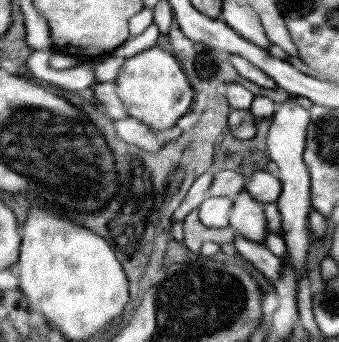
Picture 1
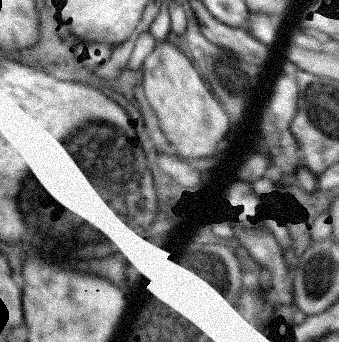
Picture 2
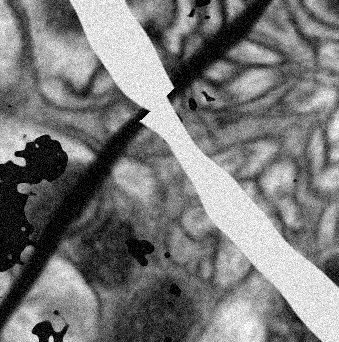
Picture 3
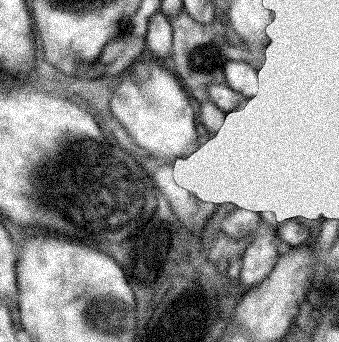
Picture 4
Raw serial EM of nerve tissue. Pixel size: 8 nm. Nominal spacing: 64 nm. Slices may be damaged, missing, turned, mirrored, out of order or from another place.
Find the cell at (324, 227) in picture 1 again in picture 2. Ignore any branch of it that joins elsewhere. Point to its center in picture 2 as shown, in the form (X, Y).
(305, 178)

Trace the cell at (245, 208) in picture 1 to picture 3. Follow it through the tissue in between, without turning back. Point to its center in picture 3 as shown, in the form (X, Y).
(235, 261)

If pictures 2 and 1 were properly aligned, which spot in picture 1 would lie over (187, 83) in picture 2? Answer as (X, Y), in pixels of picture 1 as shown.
(167, 76)

